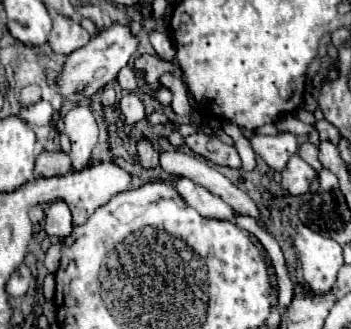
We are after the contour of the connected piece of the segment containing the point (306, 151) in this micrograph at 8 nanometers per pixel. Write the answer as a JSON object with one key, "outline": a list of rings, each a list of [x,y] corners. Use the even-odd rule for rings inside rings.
{"outline":[[[304,142],[304,144],[300,144],[300,148],[298,148],[298,154],[300,154],[300,158],[304,160],[304,162],[308,162],[316,172],[320,172],[324,166],[322,166],[322,162],[320,162],[320,158],[318,158],[318,146],[316,144],[312,144],[312,142]]]}

